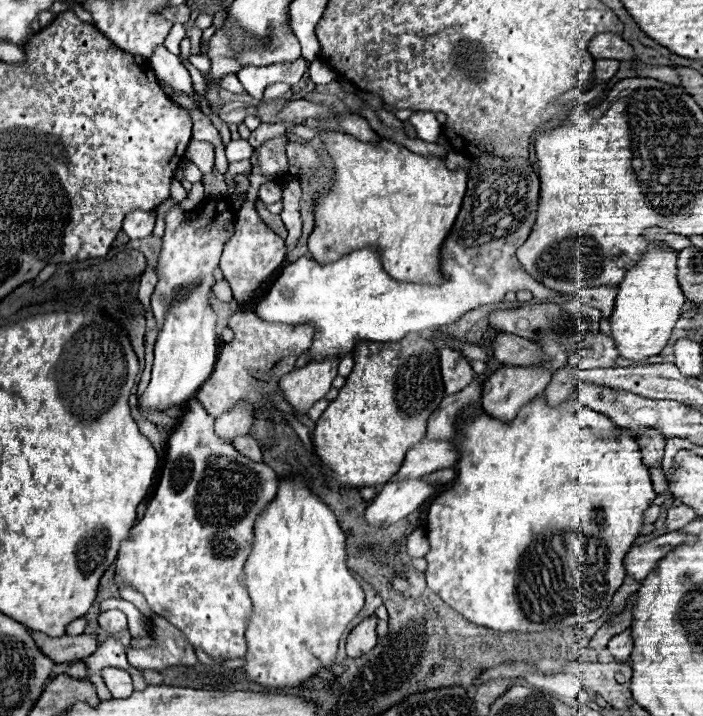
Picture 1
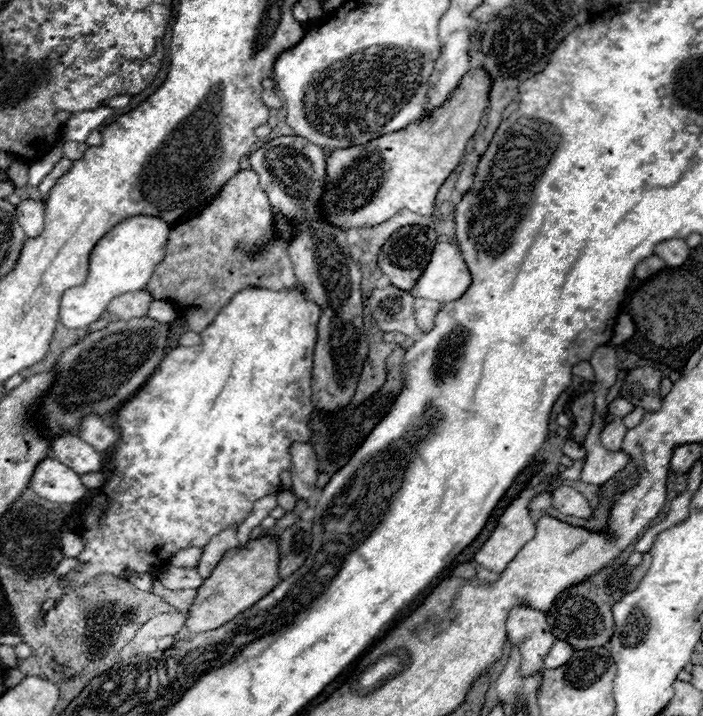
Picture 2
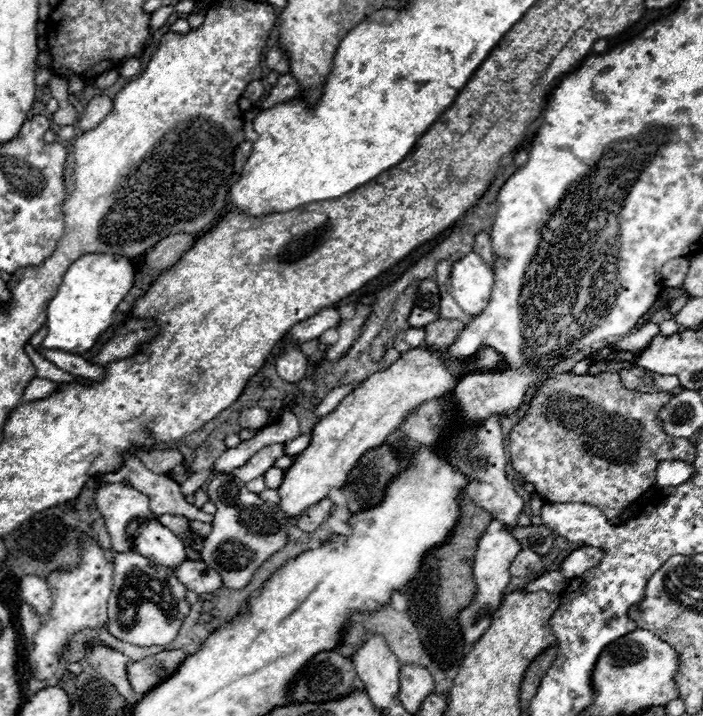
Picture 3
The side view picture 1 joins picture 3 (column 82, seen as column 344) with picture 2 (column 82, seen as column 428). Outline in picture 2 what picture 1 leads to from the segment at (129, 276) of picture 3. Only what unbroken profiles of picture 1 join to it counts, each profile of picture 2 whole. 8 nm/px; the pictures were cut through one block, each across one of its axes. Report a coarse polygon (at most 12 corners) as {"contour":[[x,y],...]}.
{"contour":[[130,216],[90,252],[62,296],[60,322],[86,330],[110,300],[142,290],[170,224]]}

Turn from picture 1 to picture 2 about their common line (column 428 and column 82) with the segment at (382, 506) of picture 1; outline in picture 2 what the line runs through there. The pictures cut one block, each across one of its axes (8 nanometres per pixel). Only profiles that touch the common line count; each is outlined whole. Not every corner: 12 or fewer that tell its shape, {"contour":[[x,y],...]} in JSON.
{"contour":[[54,458],[36,466],[30,488],[58,504],[88,492],[80,476]]}

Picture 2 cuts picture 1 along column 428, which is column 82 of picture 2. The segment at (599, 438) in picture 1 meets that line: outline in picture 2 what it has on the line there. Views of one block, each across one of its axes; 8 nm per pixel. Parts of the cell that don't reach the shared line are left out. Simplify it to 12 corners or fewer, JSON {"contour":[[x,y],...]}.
{"contour":[[246,286],[116,412],[60,586],[166,566],[310,442],[320,308]]}

